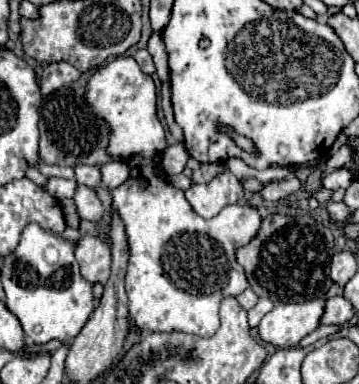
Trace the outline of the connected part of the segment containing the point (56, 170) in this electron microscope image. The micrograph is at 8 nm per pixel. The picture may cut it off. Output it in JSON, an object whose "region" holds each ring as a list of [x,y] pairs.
{"region":[[[40,161],[38,163],[38,169],[46,177],[64,177],[64,179],[72,179],[74,177],[74,171],[70,167],[64,167],[64,165],[44,165]]]}

